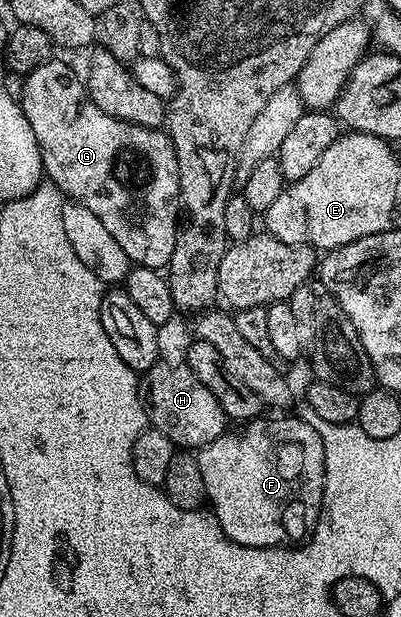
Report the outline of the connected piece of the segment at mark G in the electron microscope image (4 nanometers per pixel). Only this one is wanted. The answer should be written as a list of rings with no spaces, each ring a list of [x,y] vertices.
[[[53,61],[38,65],[30,74],[23,76],[24,88],[18,91],[18,102],[30,129],[34,129],[34,141],[38,141],[40,156],[44,162],[44,175],[71,202],[80,203],[126,249],[133,264],[155,269],[167,268],[174,253],[178,234],[178,204],[180,186],[178,185],[178,157],[174,153],[172,140],[163,130],[139,127],[121,119],[102,113],[98,105],[88,95],[83,78],[80,79],[64,63]]]

